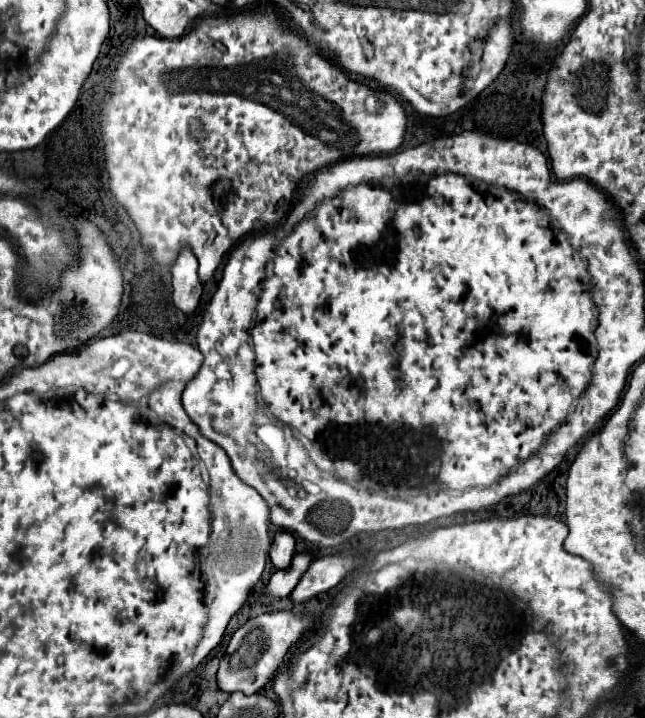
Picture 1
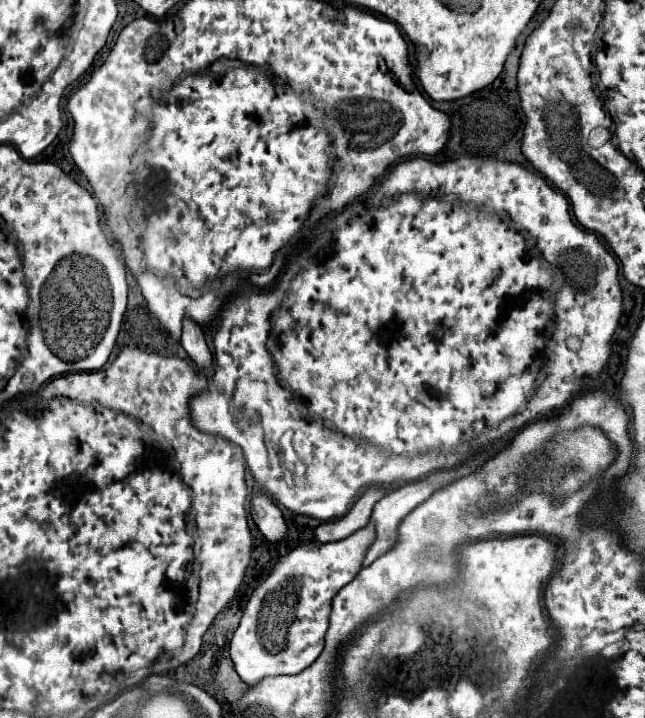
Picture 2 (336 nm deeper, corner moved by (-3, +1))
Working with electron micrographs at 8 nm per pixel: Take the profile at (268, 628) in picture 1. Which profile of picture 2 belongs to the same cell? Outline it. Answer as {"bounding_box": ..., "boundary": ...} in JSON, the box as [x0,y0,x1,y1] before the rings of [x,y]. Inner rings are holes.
{"bounding_box":[231,523,375,687],"boundary":[[[369,523],[367,527],[355,531],[353,535],[341,541],[301,543],[293,547],[287,555],[277,559],[273,571],[251,593],[241,623],[231,639],[231,659],[235,663],[235,671],[247,685],[253,687],[267,675],[295,675],[307,669],[319,657],[325,643],[325,631],[329,627],[331,599],[343,585],[347,585],[361,571],[367,547],[371,547],[373,541],[375,541],[375,527],[373,523]]]}

